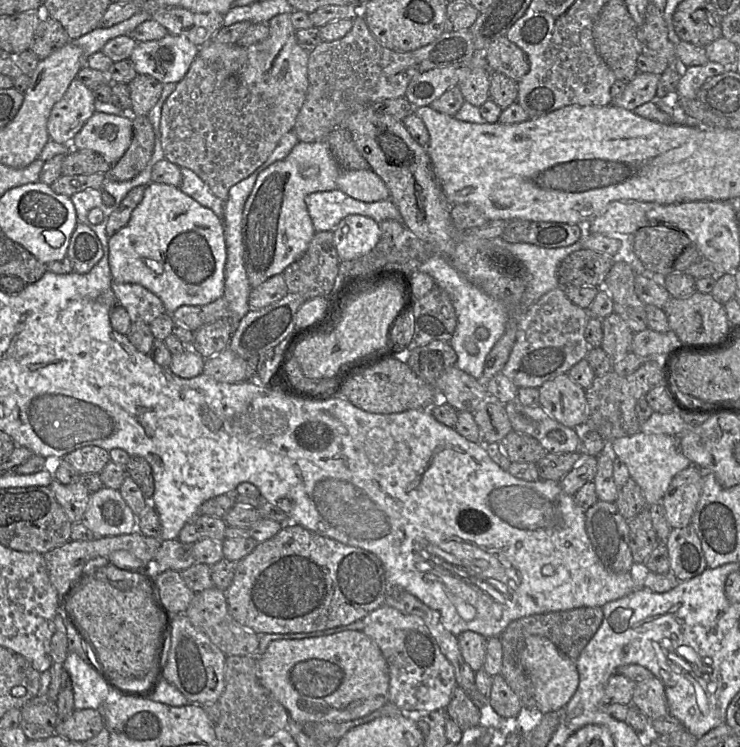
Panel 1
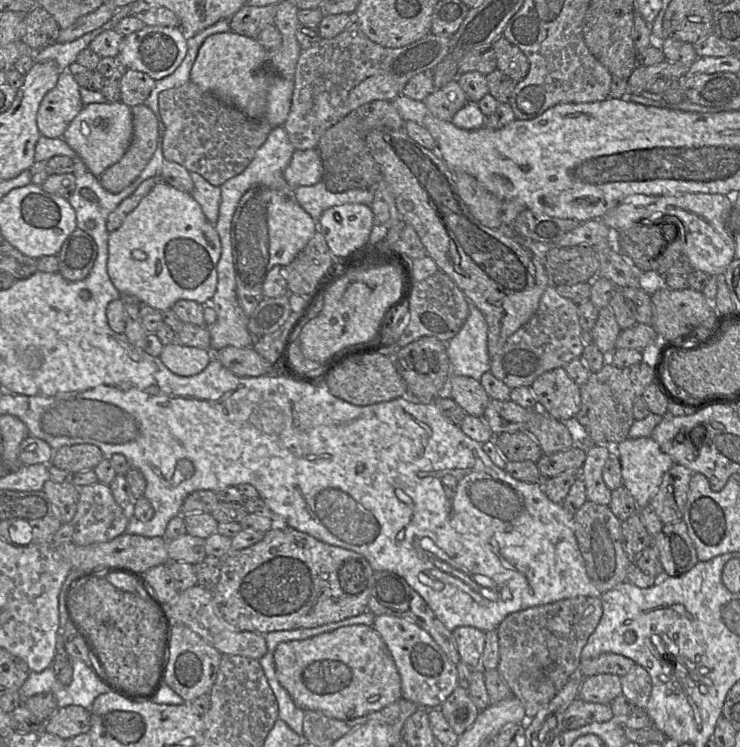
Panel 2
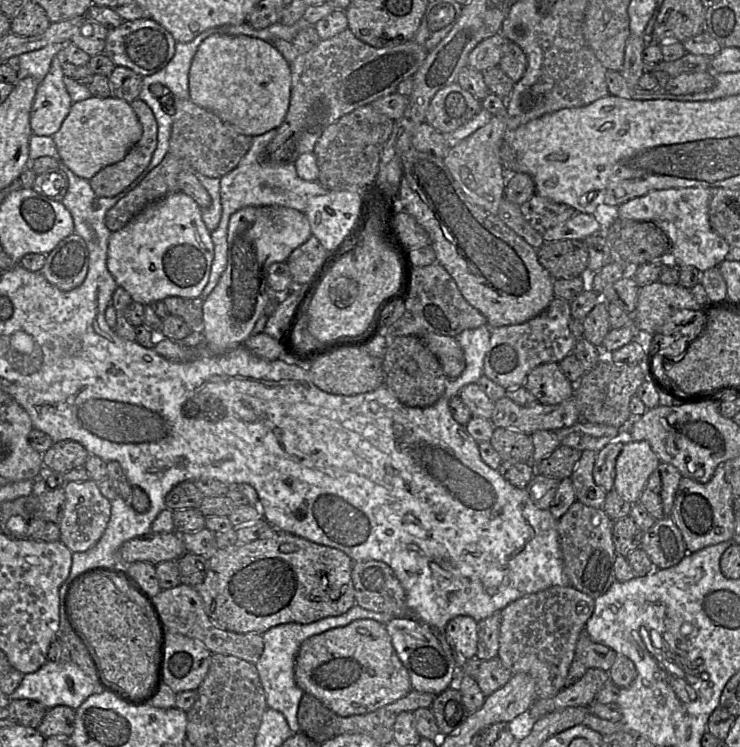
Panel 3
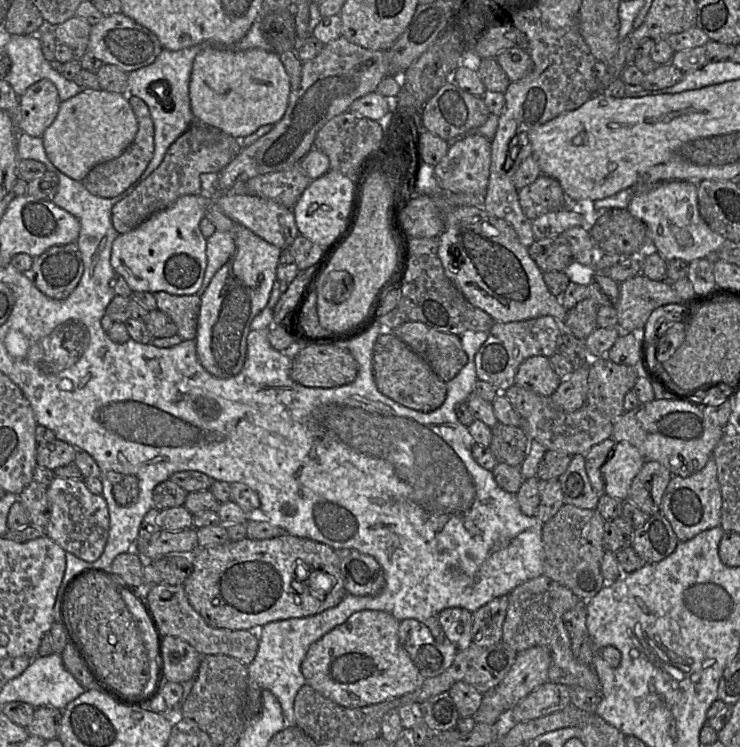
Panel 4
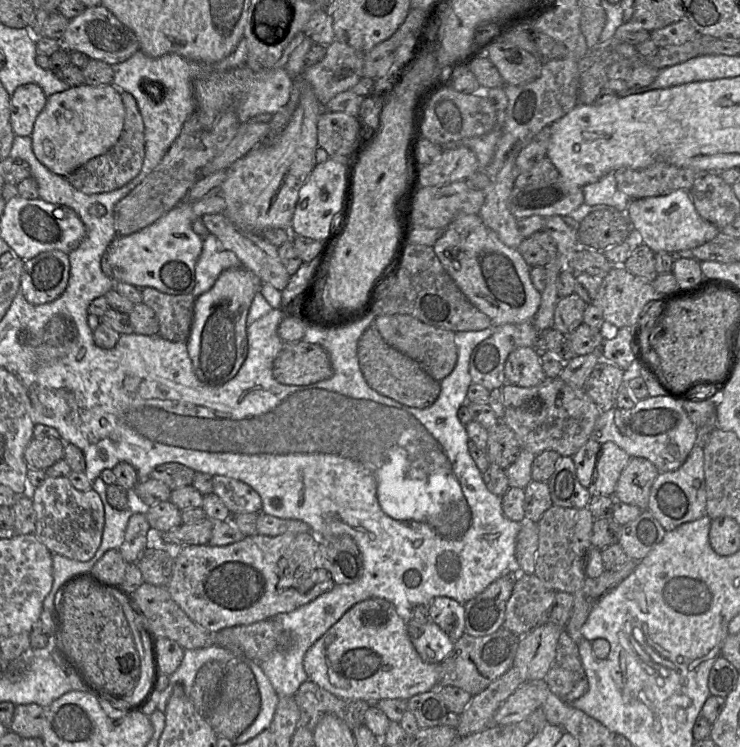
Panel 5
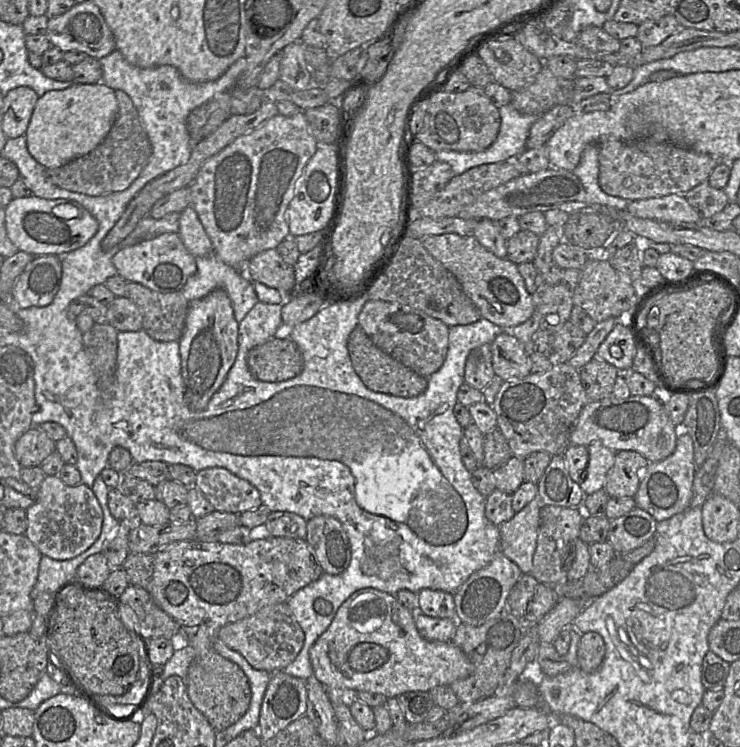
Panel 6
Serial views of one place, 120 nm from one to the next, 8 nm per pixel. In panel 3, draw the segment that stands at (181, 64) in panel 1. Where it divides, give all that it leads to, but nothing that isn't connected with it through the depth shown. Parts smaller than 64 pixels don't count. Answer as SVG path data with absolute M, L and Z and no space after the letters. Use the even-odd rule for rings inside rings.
M150 18L124 21L120 26L109 29L103 53L116 66L131 69L142 77L163 69L175 53L176 40L172 34Z

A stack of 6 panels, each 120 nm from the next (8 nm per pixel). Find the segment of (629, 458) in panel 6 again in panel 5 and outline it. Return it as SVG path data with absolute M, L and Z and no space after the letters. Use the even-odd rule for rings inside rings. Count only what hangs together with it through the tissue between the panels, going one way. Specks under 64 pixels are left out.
M631 457L618 479L613 498L647 510L652 484L659 470L648 459Z

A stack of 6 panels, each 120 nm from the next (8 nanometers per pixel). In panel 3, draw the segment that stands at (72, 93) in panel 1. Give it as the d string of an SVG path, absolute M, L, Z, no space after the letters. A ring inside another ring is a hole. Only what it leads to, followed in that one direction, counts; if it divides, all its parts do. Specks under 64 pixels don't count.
M56 55L49 72L39 83L30 112L32 133L52 136L61 127L73 104L64 84L64 73Z

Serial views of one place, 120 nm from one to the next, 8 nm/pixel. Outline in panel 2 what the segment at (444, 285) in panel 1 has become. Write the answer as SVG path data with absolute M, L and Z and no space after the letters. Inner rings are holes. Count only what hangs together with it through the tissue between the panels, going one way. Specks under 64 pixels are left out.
M469 302L469 314L459 332L446 345L451 363L451 376L468 376L480 381L482 375L490 370L487 323L481 311L473 303Z

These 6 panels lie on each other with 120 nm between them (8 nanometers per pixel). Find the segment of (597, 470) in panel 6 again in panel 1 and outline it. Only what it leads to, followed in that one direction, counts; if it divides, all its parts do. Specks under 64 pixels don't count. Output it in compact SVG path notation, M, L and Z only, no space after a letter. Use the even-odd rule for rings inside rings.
M640 430L631 436L620 437L610 442L609 450L628 467L630 477L643 492L647 508L662 503L674 476L691 465L679 448L678 438L667 434L644 433Z

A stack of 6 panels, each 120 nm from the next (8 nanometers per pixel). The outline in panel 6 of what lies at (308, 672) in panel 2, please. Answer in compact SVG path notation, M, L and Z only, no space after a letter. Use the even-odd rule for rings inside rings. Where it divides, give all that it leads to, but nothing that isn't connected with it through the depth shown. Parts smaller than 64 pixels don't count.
M374 588L354 592L342 603L330 626L310 648L313 675L329 692L367 691L387 698L410 691L430 691L436 686L450 685L455 680L470 676L474 665L468 656L452 641L424 639L416 628L415 613L403 606L393 594Z

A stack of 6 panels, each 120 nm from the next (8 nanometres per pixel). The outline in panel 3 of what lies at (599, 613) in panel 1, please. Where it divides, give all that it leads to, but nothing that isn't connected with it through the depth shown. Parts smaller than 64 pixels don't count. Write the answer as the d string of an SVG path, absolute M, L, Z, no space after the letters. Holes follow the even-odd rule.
M551 586L523 596L501 610L498 656L513 674L524 672L535 679L536 699L553 697L566 687L577 641L594 607L594 598L572 586Z

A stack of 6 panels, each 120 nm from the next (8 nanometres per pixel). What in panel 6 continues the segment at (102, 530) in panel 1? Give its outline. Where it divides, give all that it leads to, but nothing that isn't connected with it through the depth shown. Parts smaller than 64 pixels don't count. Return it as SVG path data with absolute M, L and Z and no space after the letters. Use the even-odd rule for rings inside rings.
M45 476L37 488L37 500L26 509L27 538L42 556L69 560L85 552L99 537L103 522L101 506L92 489L81 483L67 486L58 476Z

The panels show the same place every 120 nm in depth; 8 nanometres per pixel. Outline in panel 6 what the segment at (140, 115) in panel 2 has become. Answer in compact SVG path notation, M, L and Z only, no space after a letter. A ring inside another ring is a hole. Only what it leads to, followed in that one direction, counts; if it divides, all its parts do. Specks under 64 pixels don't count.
M122 90L114 91L118 114L108 135L88 154L58 168L47 168L45 177L49 182L65 190L101 196L125 190L146 166L152 153L148 135L128 94Z

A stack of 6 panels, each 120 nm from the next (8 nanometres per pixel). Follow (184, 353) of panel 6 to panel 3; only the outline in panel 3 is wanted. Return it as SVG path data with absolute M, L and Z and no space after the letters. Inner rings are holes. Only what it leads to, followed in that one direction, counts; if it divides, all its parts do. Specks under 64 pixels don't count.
M247 206L236 211L228 227L228 262L218 284L203 302L205 344L215 355L225 354L244 344L253 335L258 319L265 314L273 292L268 286L269 267L275 262L286 262L290 254L312 235L306 215L283 206Z

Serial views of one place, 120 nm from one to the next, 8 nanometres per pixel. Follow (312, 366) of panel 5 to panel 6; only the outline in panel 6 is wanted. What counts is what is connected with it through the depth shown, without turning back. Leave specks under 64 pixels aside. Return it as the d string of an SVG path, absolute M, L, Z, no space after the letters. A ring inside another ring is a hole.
M282 332L253 347L248 353L247 364L256 379L282 382L301 373L304 359L295 342Z

